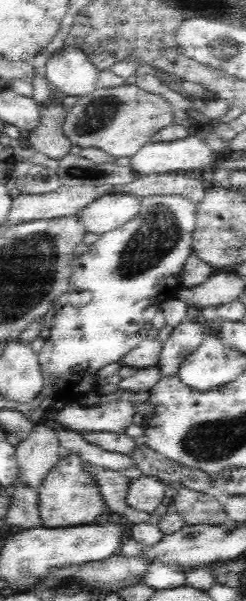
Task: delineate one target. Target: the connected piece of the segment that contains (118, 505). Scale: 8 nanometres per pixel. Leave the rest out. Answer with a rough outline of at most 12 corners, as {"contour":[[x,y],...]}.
{"contour":[[89,463],[111,513],[129,524],[158,526],[161,516],[127,504],[132,480]]}

